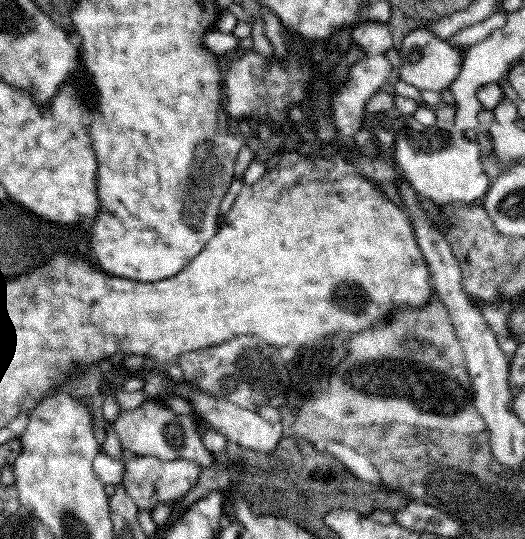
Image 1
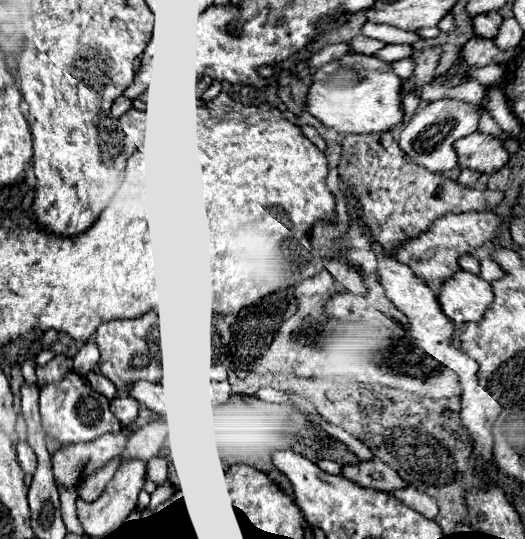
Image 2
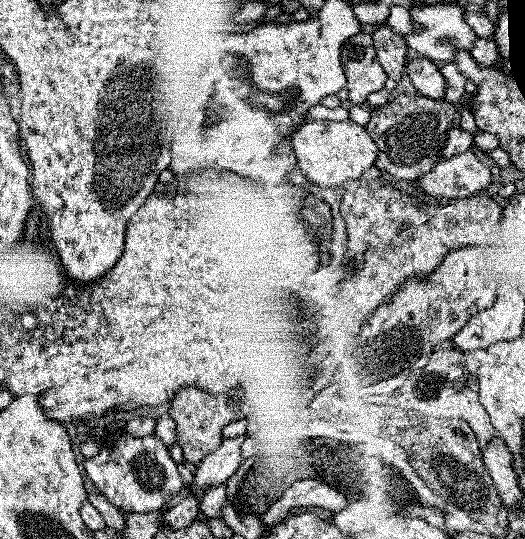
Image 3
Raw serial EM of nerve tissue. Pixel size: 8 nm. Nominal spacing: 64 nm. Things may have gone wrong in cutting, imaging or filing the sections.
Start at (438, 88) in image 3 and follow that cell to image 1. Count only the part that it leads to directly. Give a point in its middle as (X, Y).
(489, 95)

